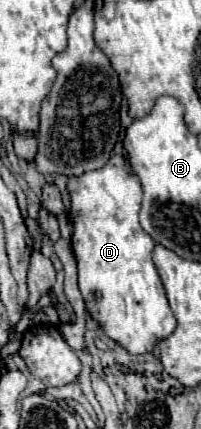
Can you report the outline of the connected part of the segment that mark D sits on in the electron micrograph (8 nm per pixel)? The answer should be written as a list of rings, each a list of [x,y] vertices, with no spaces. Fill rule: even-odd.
[[[113,154],[103,168],[85,172],[81,176],[71,176],[67,182],[67,192],[71,198],[69,216],[73,224],[71,246],[79,268],[79,290],[85,298],[89,314],[101,324],[105,334],[111,340],[119,342],[127,352],[151,352],[159,340],[167,338],[175,330],[175,316],[167,304],[165,288],[153,264],[155,242],[139,224],[139,206],[143,190],[137,174],[133,172],[125,156]]]

